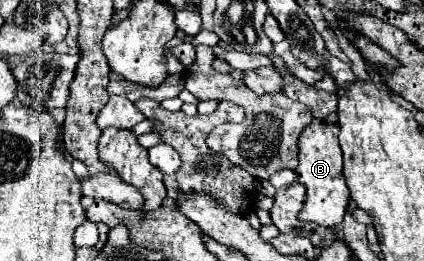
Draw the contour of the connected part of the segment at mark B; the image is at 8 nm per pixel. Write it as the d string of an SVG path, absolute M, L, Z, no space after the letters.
M313 120L307 130L303 130L301 136L301 148L299 148L299 166L295 168L297 180L307 188L303 208L299 212L299 220L303 222L315 222L325 228L339 226L343 220L343 214L349 206L349 188L345 184L343 176L343 154L339 146L339 126L337 124L325 124L321 120Z

